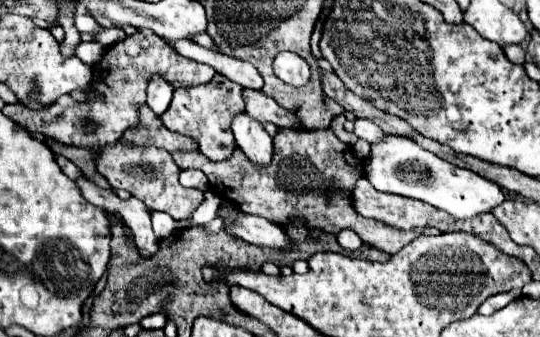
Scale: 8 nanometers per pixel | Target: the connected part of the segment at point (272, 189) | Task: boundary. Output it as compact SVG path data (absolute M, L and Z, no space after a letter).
M280 129L274 137L274 161L268 169L258 171L246 159L246 155L236 149L226 161L210 161L202 153L174 153L174 161L180 169L200 169L208 175L212 185L212 169L216 165L216 175L222 181L220 195L232 203L236 203L244 213L252 213L272 223L288 225L292 219L302 219L304 225L312 231L326 231L338 235L342 229L352 229L360 235L364 243L384 251L398 253L404 245L422 235L422 229L394 229L376 219L362 217L352 207L352 189L344 189L336 185L336 179L360 179L364 175L364 163L358 159L352 149L334 151L330 145L326 147L322 141L322 133L326 131L296 131L296 129Z

